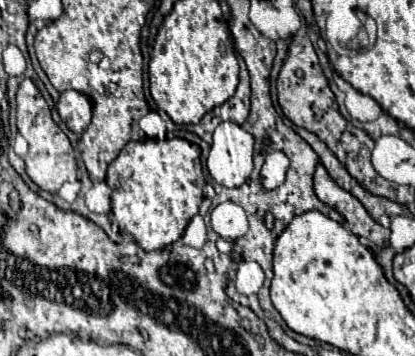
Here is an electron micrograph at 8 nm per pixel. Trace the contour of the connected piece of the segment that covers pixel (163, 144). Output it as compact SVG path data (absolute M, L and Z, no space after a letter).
M142 139L142 141L130 141L120 155L108 165L106 183L112 189L112 217L116 219L120 231L132 235L132 239L144 249L154 251L162 249L166 245L176 243L188 221L198 215L202 197L204 197L204 173L202 173L202 161L200 161L200 147L194 143L188 143L186 139Z

